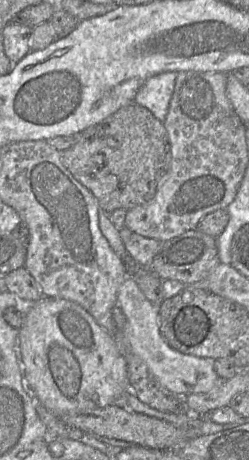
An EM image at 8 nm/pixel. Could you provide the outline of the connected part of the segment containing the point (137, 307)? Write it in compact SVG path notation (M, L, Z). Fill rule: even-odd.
M127 277L117 291L116 305L120 307L126 317L124 330L119 332L129 344L133 352L147 365L150 374L164 388L178 397L186 397L190 394L203 394L211 391L221 380L213 368L213 359L195 357L182 354L172 349L159 332L158 306L152 304L139 289L137 283Z

